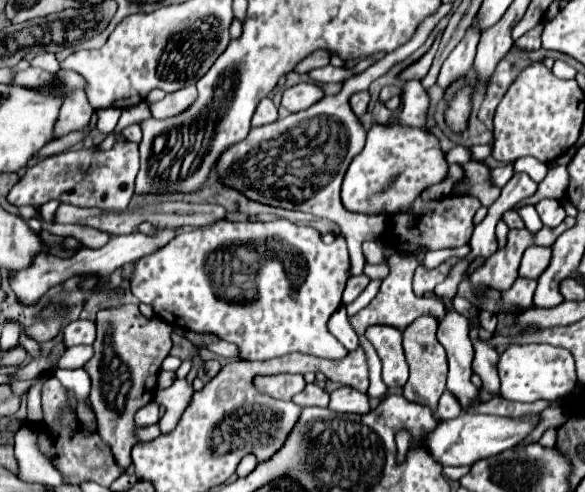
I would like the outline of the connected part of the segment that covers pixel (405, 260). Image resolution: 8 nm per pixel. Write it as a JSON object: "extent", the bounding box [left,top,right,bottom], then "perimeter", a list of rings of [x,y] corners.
{"extent":[350,252,444,336],"perimeter":[[[392,252],[388,256],[388,268],[390,268],[390,274],[384,278],[382,286],[380,286],[380,292],[376,294],[376,298],[364,308],[360,310],[358,314],[350,316],[350,324],[352,328],[356,330],[358,336],[364,334],[364,330],[368,326],[374,326],[374,324],[386,324],[386,326],[398,326],[400,330],[404,330],[412,320],[416,320],[416,316],[436,316],[438,320],[444,318],[444,304],[438,302],[438,300],[430,300],[430,298],[418,298],[414,292],[412,292],[412,276],[414,276],[414,270],[418,266],[418,260],[412,256],[412,254],[404,254],[404,252]]]}

